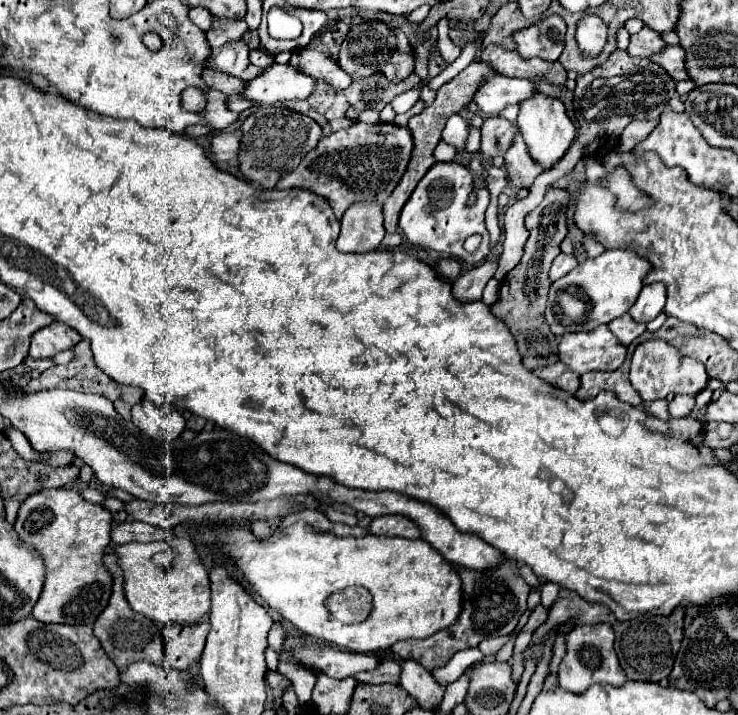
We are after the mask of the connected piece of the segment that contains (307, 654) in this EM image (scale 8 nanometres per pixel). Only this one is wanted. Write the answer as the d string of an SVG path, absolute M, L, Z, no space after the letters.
M326 644L300 646L292 652L292 656L298 660L298 664L338 680L348 678L356 672L374 670L378 666L378 658L374 658L372 654L354 654L354 652L338 650Z

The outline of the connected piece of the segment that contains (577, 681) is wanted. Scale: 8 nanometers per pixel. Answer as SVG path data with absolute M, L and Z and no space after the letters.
M608 624L594 626L576 626L566 634L566 654L558 668L560 686L578 694L584 692L592 682L606 682L612 686L622 686L626 682L626 674L620 668L618 656L614 652L614 630Z

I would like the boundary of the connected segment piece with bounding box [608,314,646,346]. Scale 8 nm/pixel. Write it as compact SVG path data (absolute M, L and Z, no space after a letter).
M624 314L624 316L616 318L616 320L612 320L612 322L608 324L608 328L610 328L610 332L612 332L624 346L632 344L632 342L634 342L640 334L644 334L644 330L646 330L644 324L634 324L634 320L632 320L628 314Z

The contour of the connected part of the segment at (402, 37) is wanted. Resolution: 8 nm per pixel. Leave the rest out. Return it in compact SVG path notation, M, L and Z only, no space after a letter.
M392 28L392 31L396 36L396 40L398 43L398 50L400 50L401 53L414 54L415 50L411 46L407 36L399 28Z

